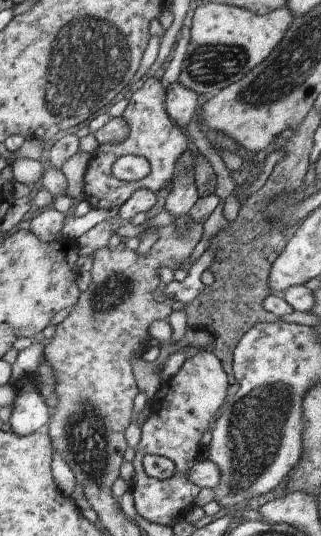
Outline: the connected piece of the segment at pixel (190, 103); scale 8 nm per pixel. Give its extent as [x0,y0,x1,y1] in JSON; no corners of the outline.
[165,80,198,130]

